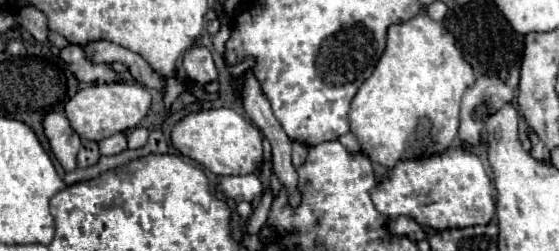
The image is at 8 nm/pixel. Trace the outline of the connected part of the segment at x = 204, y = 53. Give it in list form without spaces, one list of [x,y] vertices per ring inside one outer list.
[[[193,45],[185,53],[183,69],[185,69],[189,79],[193,79],[193,81],[197,81],[201,85],[217,81],[217,77],[219,77],[217,67],[215,67],[213,57],[211,57],[211,51],[205,45]]]

